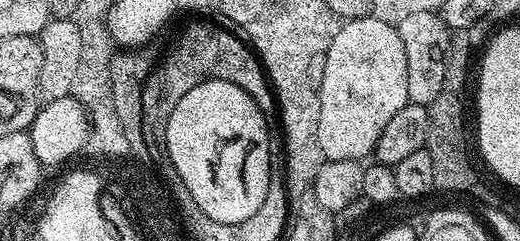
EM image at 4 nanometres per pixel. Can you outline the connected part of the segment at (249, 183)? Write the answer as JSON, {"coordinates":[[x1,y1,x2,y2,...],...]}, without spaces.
{"coordinates":[[217,78,205,80,200,86,188,90,172,118,168,118,168,130,164,141,165,155,174,164,174,169,192,194,195,204,208,218,231,224,244,222,260,210,264,194,270,185,270,132,266,129,268,116,258,109,258,104,240,86]]}

